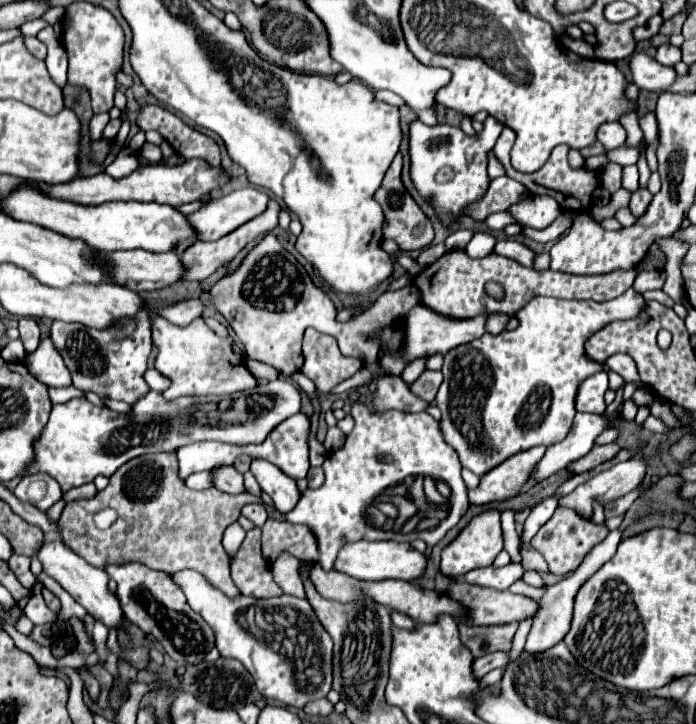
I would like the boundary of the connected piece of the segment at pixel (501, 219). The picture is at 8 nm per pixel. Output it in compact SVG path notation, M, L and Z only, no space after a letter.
M498 212L498 214L488 216L488 218L486 218L486 224L488 224L490 230L502 230L502 228L506 228L508 224L520 224L520 222L516 222L508 212Z

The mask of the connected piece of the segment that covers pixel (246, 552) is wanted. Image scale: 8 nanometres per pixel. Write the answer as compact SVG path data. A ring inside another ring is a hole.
M254 528L246 534L238 554L230 558L230 572L236 588L244 596L272 598L280 596L282 590L272 580L272 570L268 560L264 560L260 550L260 530Z

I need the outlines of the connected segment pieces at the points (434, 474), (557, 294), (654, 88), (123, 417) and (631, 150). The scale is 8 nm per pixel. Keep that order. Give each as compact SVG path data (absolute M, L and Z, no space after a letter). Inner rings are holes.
M354 402L350 410L354 418L354 430L346 436L346 442L340 450L330 452L324 460L322 468L326 474L326 480L316 490L306 490L298 502L298 506L286 514L290 522L304 524L312 528L312 532L318 538L320 544L320 566L324 570L332 570L332 564L338 556L338 550L342 548L344 540L394 540L394 542L412 542L416 538L422 538L428 548L432 548L438 540L446 536L450 528L454 528L460 518L468 510L468 496L466 486L460 476L460 460L456 452L444 442L442 432L438 430L438 422L426 414L408 414L408 412L396 412L396 410L384 410L376 412L366 402ZM416 478L430 478L434 482L444 482L450 488L450 494L438 502L438 506L432 506L428 498L416 500L412 496L412 482Z
M450 250L446 252L440 260L436 260L432 266L424 268L414 280L412 284L418 288L420 292L420 304L426 308L432 308L434 312L440 312L444 316L456 318L456 320L466 320L466 318L474 318L480 314L508 314L514 316L520 308L524 308L524 304L537 296L549 296L554 298L566 298L566 300L612 300L620 294L624 294L632 282L636 278L636 270L624 272L614 270L608 274L600 274L600 276L572 276L572 274L564 272L552 272L552 270L544 270L538 272L534 268L516 264L516 260L508 260L506 256L500 254L488 254L480 260L470 258L464 250ZM488 280L500 282L506 290L506 298L504 300L494 300L484 292L484 284Z
M634 54L630 58L630 72L632 72L632 82L640 90L650 90L650 92L664 92L670 88L676 80L676 72L670 66L662 66L648 54Z
M278 378L274 382L268 382L264 386L258 386L256 392L264 394L264 396L270 396L272 398L272 408L268 408L260 418L256 418L252 422L232 424L232 426L224 426L224 428L200 426L194 420L194 410L196 410L196 406L200 406L200 402L196 404L196 396L194 396L194 402L192 402L190 396L176 398L176 400L164 400L164 396L160 392L150 390L148 396L144 396L144 400L138 400L128 414L112 412L112 410L108 410L104 406L102 408L94 406L86 398L72 398L72 400L52 408L50 420L44 426L44 432L40 432L40 436L36 438L36 444L34 444L36 456L32 460L32 466L28 464L28 468L24 470L24 476L46 472L60 484L62 492L66 492L70 488L82 486L86 482L92 482L98 474L112 476L122 464L126 464L132 458L138 458L138 456L144 456L144 454L152 454L152 452L178 452L178 448L182 448L186 444L192 444L192 442L200 442L200 440L218 440L218 442L238 444L238 446L260 444L272 432L272 428L276 428L282 420L286 420L286 418L294 416L296 412L300 412L300 392L298 392L298 388L292 382L282 380L282 378Z
M640 142L638 146L628 146L628 144L622 144L620 148L614 148L612 152L606 154L608 162L614 162L620 164L621 166L628 166L636 164L640 158L640 150L646 150L648 144L646 142Z

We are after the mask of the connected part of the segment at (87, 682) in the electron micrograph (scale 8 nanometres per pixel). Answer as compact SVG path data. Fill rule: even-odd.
M84 672L84 674L82 674L82 678L84 678L84 686L86 686L86 690L88 690L90 700L92 700L92 702L96 702L96 700L98 700L98 696L100 696L100 686L98 686L96 678L92 678L88 672Z

